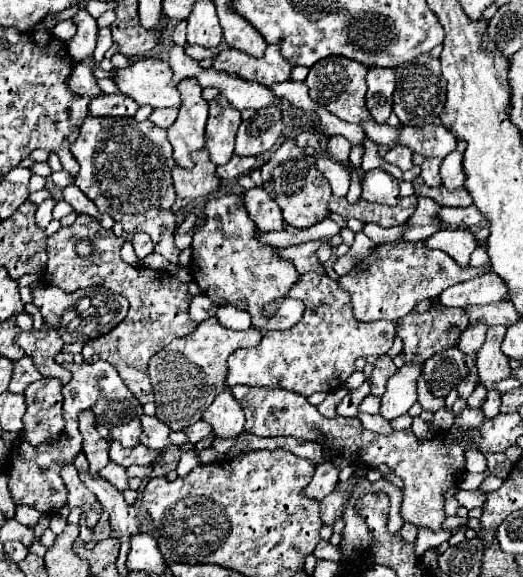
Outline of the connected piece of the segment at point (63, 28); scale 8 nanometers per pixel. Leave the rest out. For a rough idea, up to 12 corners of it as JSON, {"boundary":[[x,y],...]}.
{"boundary":[[72,19],[57,24],[53,34],[57,38],[70,40],[76,33]]}

